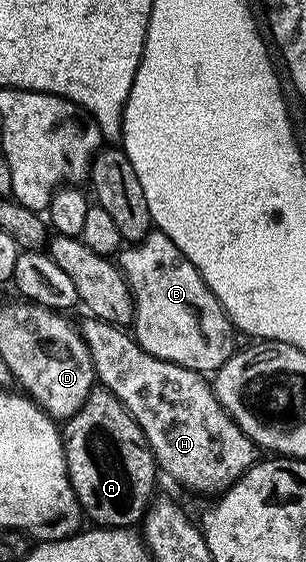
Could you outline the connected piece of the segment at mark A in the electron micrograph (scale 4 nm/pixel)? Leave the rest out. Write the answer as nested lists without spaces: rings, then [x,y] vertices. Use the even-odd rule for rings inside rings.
[[[93,387],[86,403],[82,403],[82,407],[78,407],[75,415],[63,422],[62,436],[68,478],[83,516],[87,520],[89,517],[92,520],[89,522],[93,526],[105,529],[126,529],[139,526],[154,497],[152,488],[156,485],[158,466],[142,427],[138,427],[138,423],[130,415],[130,411],[126,411],[126,407],[122,407],[122,403],[110,390]]]

